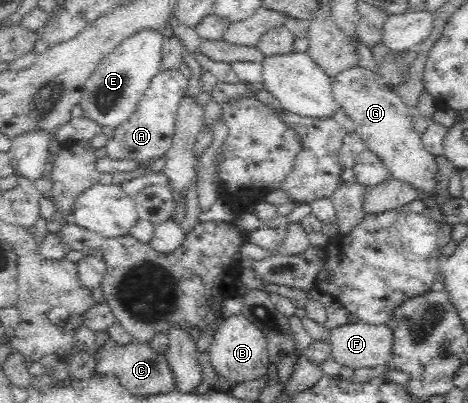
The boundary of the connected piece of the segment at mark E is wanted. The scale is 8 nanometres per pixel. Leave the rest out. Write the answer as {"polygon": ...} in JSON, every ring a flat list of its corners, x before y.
{"polygon":[[141,30,115,47,95,67,86,81,80,99,85,114,83,118,95,121,101,127,109,126,114,129,127,121,149,87,150,81,163,70,164,39,161,31]]}

